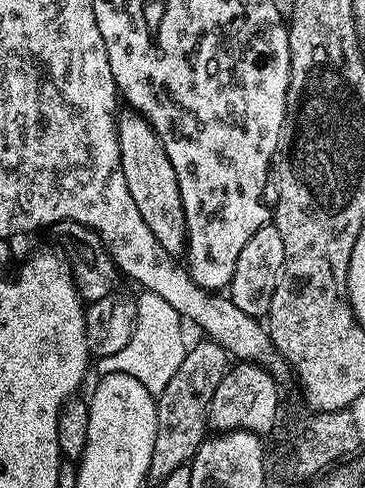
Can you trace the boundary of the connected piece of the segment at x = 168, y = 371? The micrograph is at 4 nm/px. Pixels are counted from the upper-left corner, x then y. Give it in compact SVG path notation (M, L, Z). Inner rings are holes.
M147 290L138 295L139 297L136 296L135 299L135 306L138 309L137 323L134 324L129 343L115 355L98 358L95 368L97 367L100 376L117 373L129 375L137 379L147 391L158 395L173 379L177 368L181 367L187 350L187 342L185 343L181 331L183 319L161 295L154 295Z

